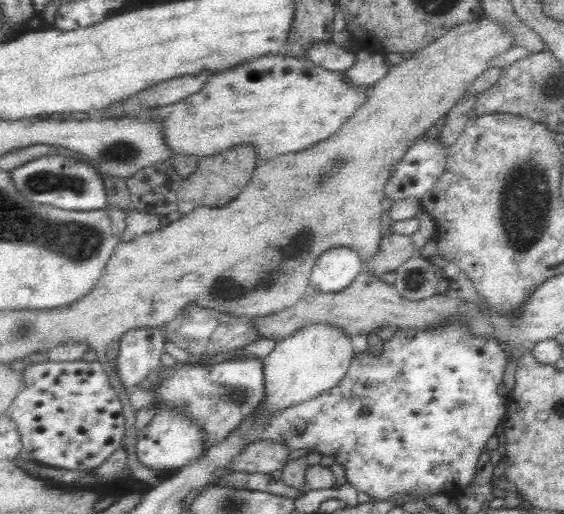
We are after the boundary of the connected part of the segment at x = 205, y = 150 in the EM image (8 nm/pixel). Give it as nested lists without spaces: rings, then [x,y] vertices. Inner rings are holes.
[[[283,52],[279,54],[267,54],[261,57],[256,57],[255,59],[244,61],[244,63],[240,63],[238,65],[234,65],[234,67],[230,67],[230,69],[224,69],[224,71],[217,72],[213,74],[213,76],[202,86],[200,91],[181,99],[180,101],[176,101],[176,103],[172,103],[170,105],[164,105],[164,107],[152,107],[146,108],[142,111],[138,111],[138,113],[124,113],[124,115],[105,115],[105,110],[102,113],[98,114],[98,118],[150,118],[150,120],[160,120],[160,124],[162,124],[162,138],[164,138],[164,142],[166,142],[166,146],[170,148],[170,152],[172,152],[172,157],[174,156],[196,156],[198,158],[201,157],[210,157],[218,155],[223,151],[226,151],[230,148],[235,148],[236,146],[250,145],[252,148],[256,148],[256,161],[260,160],[271,160],[277,158],[279,155],[284,155],[287,153],[296,153],[299,151],[304,151],[308,149],[311,145],[318,143],[319,141],[324,141],[328,139],[331,135],[334,135],[344,122],[352,117],[352,114],[362,105],[362,101],[364,101],[366,95],[368,95],[368,91],[370,91],[371,87],[366,86],[365,88],[358,88],[356,86],[352,86],[352,84],[348,84],[346,80],[344,80],[344,76],[342,76],[342,72],[337,71],[328,71],[327,69],[318,67],[312,64],[312,61],[306,60],[306,58],[294,58],[288,55],[284,55]]]

